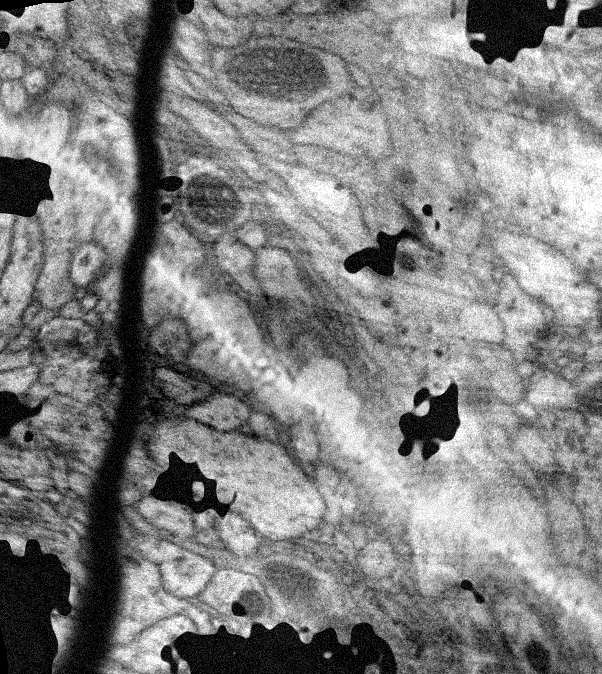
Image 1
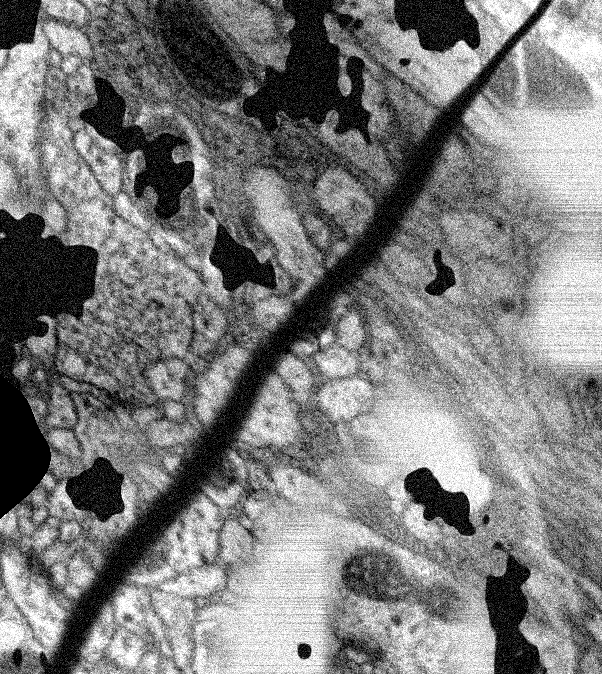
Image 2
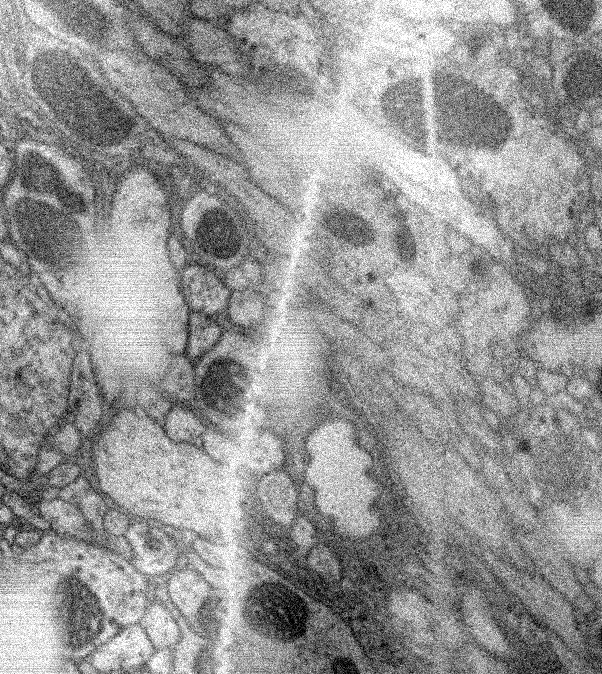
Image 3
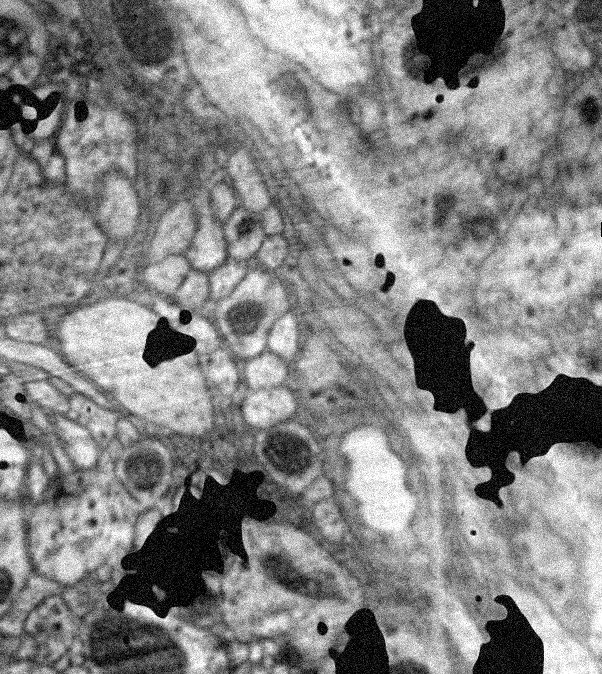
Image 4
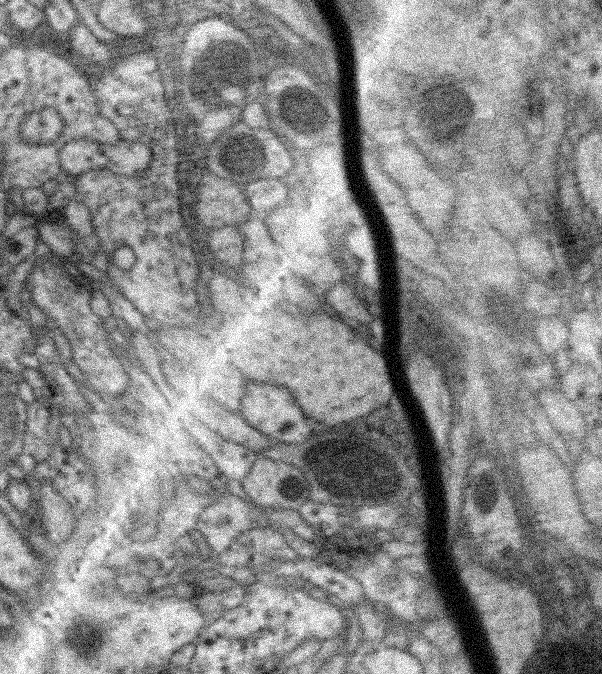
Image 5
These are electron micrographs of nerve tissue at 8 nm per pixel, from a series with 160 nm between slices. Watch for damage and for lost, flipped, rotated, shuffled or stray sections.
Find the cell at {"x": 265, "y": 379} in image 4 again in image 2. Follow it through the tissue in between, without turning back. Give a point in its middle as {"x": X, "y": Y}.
{"x": 336, "y": 363}

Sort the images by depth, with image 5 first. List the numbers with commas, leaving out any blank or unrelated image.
5, 1, 3, 2, 4

